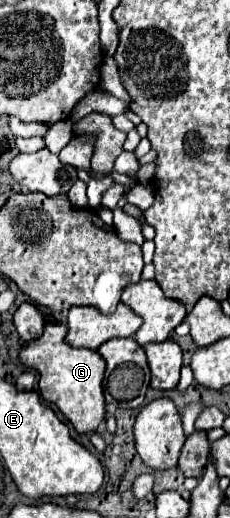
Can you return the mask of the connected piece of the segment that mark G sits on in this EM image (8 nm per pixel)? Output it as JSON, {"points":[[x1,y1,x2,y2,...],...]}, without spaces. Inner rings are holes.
{"points":[[47,321,43,335,29,341,19,349,19,361,41,373,39,391,45,401,51,401,59,411,73,423,79,433,97,431,99,423,105,419,105,397,103,397,103,375,105,363,97,351,77,349,65,343,67,327,57,321]]}

